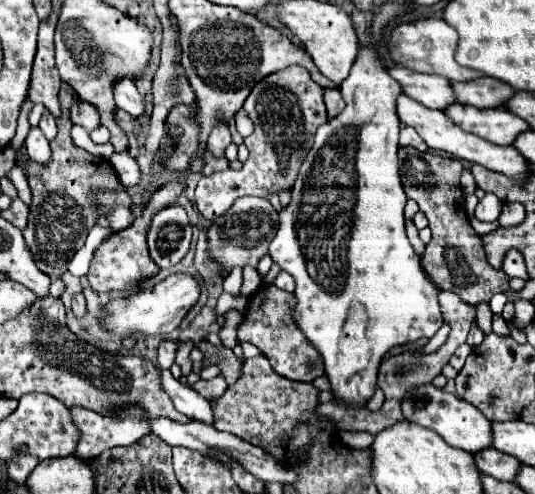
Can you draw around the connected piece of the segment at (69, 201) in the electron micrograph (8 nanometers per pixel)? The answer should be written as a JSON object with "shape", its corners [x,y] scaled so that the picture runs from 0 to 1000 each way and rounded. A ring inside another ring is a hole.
{"shape":[[[118,164],[110,180],[110,209],[114,209],[114,233],[107,237],[110,269],[95,285],[99,306],[95,326],[92,334],[62,334],[54,322],[47,326],[54,342],[54,379],[62,391],[62,407],[54,419],[54,451],[50,464],[43,468],[43,480],[54,504],[62,508],[69,540],[99,565],[107,565],[125,549],[129,524],[159,492],[166,464],[181,451],[185,419],[174,415],[170,387],[181,383],[181,374],[226,374],[226,366],[219,366],[215,342],[204,334],[200,322],[178,318],[133,285],[129,265],[136,249],[129,225],[140,204],[144,188],[129,168]]]}

